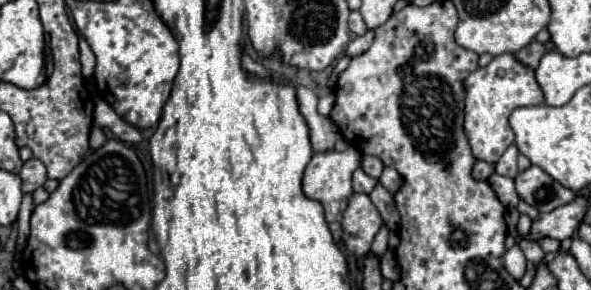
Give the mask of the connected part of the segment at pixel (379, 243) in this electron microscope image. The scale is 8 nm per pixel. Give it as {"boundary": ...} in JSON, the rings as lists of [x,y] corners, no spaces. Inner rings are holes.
{"boundary":[[[383,224],[381,230],[377,232],[375,240],[373,240],[373,246],[371,246],[373,254],[377,254],[377,256],[385,254],[385,250],[387,250],[387,236],[389,236],[389,228],[387,228],[387,224]]]}

